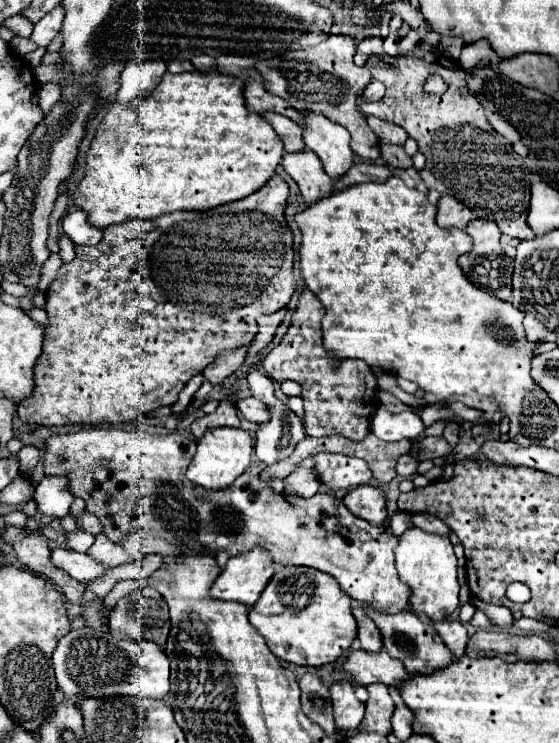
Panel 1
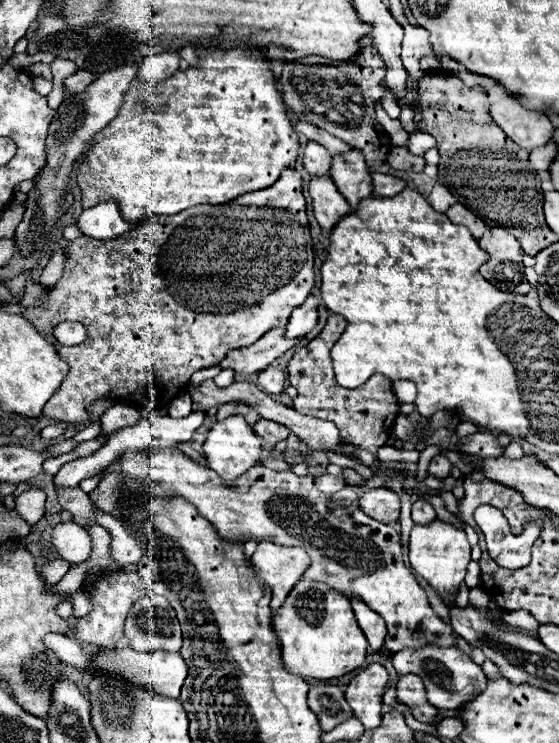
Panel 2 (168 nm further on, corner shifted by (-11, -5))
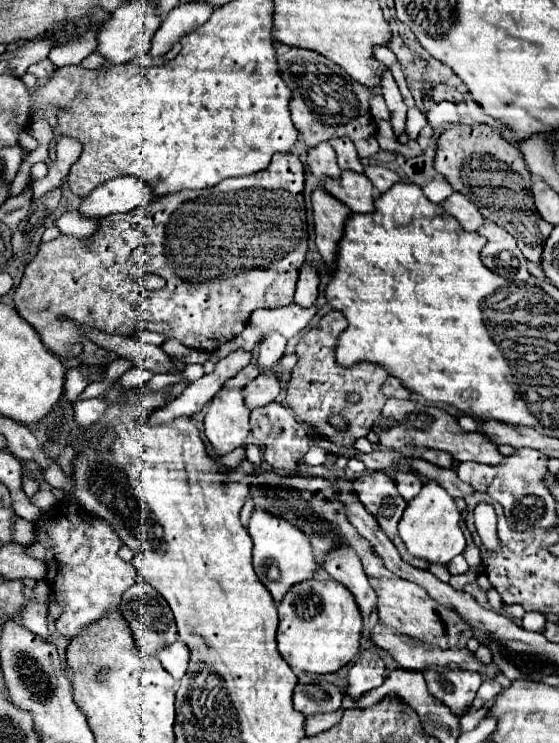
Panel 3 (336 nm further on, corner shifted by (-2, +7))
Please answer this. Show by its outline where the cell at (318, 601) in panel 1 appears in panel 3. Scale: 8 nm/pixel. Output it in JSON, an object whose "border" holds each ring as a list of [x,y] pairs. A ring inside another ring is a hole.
{"border":[[[307,580],[295,584],[277,604],[277,646],[283,660],[301,672],[331,674],[349,664],[359,652],[363,620],[353,594],[335,580]]]}

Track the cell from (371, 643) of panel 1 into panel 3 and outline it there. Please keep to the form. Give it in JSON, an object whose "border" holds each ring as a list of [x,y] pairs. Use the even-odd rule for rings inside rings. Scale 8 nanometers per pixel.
{"border":[[[335,548],[335,552],[329,552],[327,560],[323,562],[323,568],[333,580],[341,582],[351,590],[363,618],[367,618],[377,606],[377,596],[367,580],[367,574],[363,572],[359,556],[355,556],[351,548]]]}

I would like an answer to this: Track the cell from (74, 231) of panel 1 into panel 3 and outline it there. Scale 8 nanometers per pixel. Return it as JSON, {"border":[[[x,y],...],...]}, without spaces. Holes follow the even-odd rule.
{"border":[[[135,176],[113,178],[95,188],[83,202],[79,212],[93,218],[103,218],[117,212],[131,212],[139,206],[147,206],[155,198],[151,186]]]}

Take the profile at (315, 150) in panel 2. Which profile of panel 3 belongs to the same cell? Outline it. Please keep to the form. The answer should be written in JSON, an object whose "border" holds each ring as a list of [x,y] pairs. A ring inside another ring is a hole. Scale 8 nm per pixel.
{"border":[[[327,142],[309,150],[307,164],[309,164],[309,168],[317,180],[341,176],[341,168],[337,166],[337,154],[331,148],[331,144],[327,144]]]}

